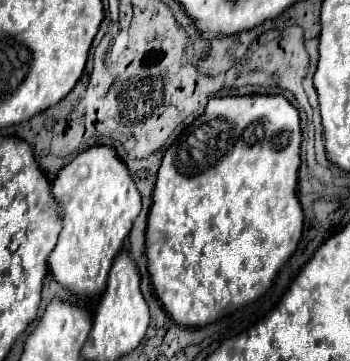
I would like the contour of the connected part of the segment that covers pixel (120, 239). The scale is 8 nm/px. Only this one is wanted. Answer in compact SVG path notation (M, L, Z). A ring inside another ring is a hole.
M91 147L59 171L53 183L53 197L59 209L63 209L63 231L49 255L49 271L59 285L77 295L101 295L111 263L123 249L131 225L141 211L141 195L131 173L115 149Z

